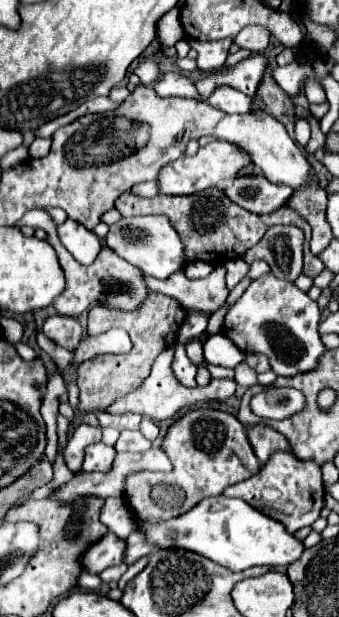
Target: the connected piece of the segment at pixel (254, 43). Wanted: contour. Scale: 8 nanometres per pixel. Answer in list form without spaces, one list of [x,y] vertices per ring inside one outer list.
[[[245,26],[237,36],[235,42],[241,48],[247,48],[251,52],[263,52],[269,46],[269,30],[263,30],[263,26]]]

